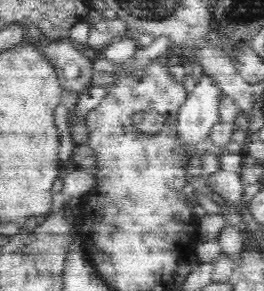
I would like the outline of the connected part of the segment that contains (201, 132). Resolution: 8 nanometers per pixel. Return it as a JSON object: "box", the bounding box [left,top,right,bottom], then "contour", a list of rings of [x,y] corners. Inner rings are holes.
{"box":[176,74,224,144],"contour":[[[205,74],[202,75],[198,84],[192,84],[188,98],[180,105],[178,110],[176,128],[178,128],[179,140],[184,141],[184,144],[200,144],[209,137],[212,126],[224,121],[218,110],[218,99],[222,95],[223,93],[213,83],[213,80]]]}

